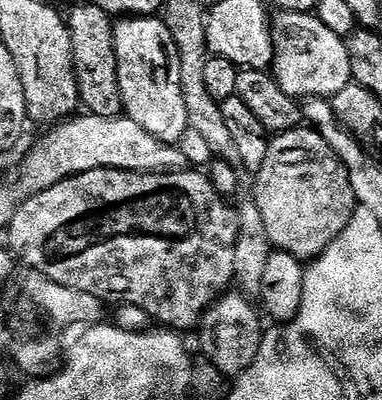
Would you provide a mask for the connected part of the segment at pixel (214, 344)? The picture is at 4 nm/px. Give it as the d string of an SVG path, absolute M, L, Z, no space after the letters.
M229 292L218 297L206 309L201 317L198 331L202 350L200 353L226 378L236 378L250 368L258 356L259 346L265 333L264 327L261 328L259 320L261 316L256 305L248 297L234 293Z

